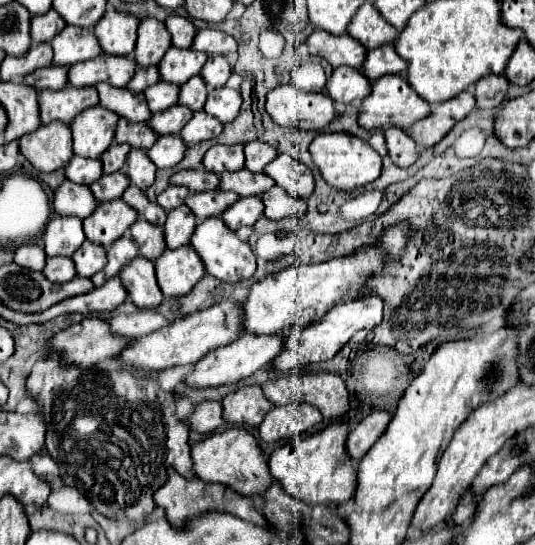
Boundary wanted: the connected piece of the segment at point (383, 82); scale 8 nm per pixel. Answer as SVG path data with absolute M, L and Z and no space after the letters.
M388 74L378 78L372 84L372 92L370 96L364 98L362 108L360 108L360 116L358 122L364 128L384 128L386 124L392 126L402 126L402 128L410 128L414 122L426 118L430 114L430 104L418 96L414 92L414 88L410 84L406 84L406 76L404 74Z

